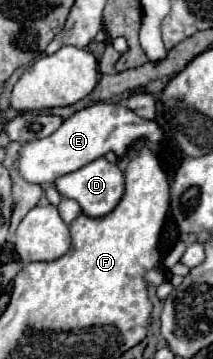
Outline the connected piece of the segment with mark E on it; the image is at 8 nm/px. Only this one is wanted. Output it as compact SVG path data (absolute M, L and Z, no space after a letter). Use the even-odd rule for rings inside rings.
M95 103L91 107L85 107L77 113L73 113L49 137L23 143L19 157L17 157L17 169L19 169L21 177L29 183L37 183L37 185L55 183L59 177L81 169L83 165L95 161L97 157L103 157L109 151L113 151L119 157L125 155L127 149L137 139L149 139L153 145L159 145L165 141L165 133L155 121L147 121L147 119L137 117L123 103L119 103L119 105Z

